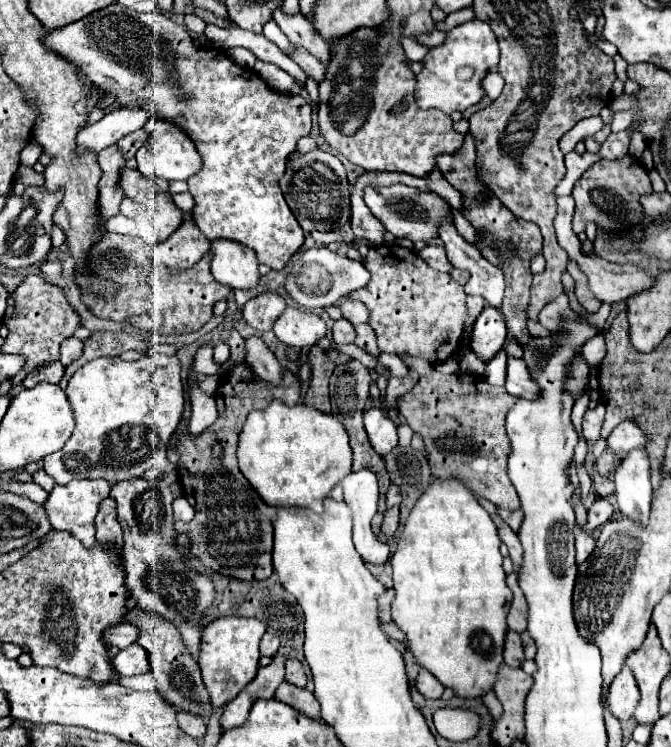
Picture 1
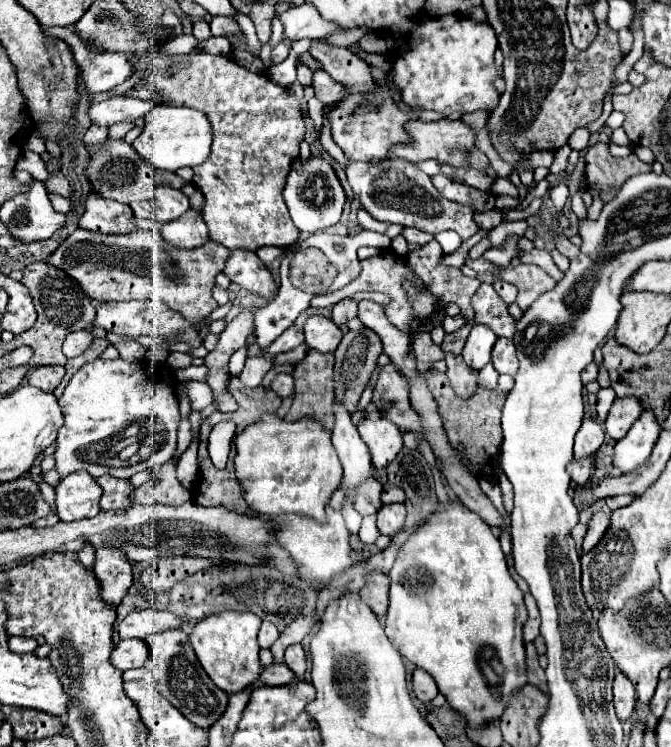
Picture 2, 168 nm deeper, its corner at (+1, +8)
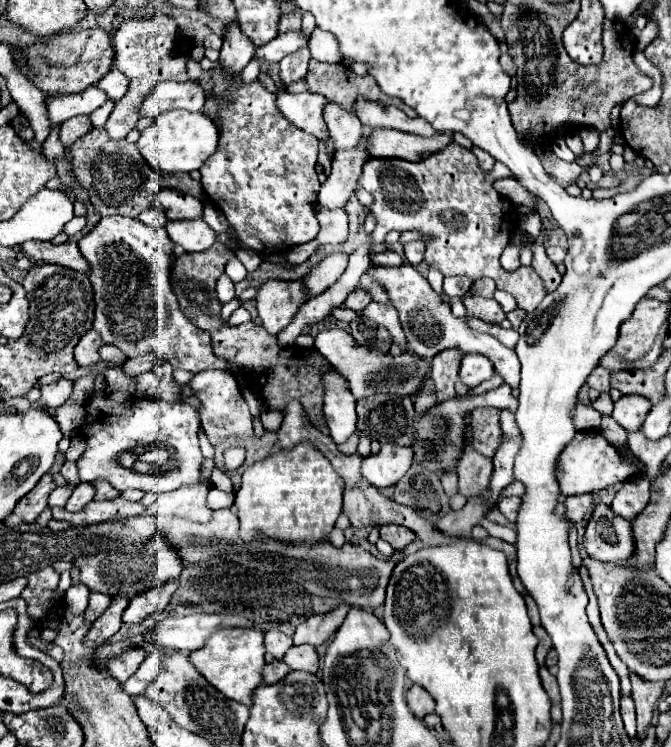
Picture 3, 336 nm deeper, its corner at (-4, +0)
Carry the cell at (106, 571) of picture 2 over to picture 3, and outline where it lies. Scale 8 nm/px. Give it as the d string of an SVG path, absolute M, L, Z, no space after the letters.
M116 596L112 598L110 606L98 616L98 620L92 624L92 630L88 632L88 644L104 644L112 634L116 634L122 626L122 614L128 608L130 598Z

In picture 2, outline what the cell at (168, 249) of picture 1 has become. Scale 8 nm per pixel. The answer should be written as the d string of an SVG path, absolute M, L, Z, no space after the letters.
M187 210L177 220L165 222L161 226L163 238L179 248L197 248L209 240L207 224L203 222L203 216L197 210Z

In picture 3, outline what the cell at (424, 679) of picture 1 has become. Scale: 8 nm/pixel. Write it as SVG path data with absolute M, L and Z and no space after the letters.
M414 684L414 686L408 690L406 702L408 702L410 710L412 710L418 718L434 712L434 708L436 708L436 702L430 698L428 690L424 690L424 686L420 686L420 684Z

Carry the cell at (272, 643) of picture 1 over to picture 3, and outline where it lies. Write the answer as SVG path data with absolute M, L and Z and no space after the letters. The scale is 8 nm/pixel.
M268 630L268 632L264 632L264 646L274 658L282 660L286 650L292 646L292 638L278 630Z

